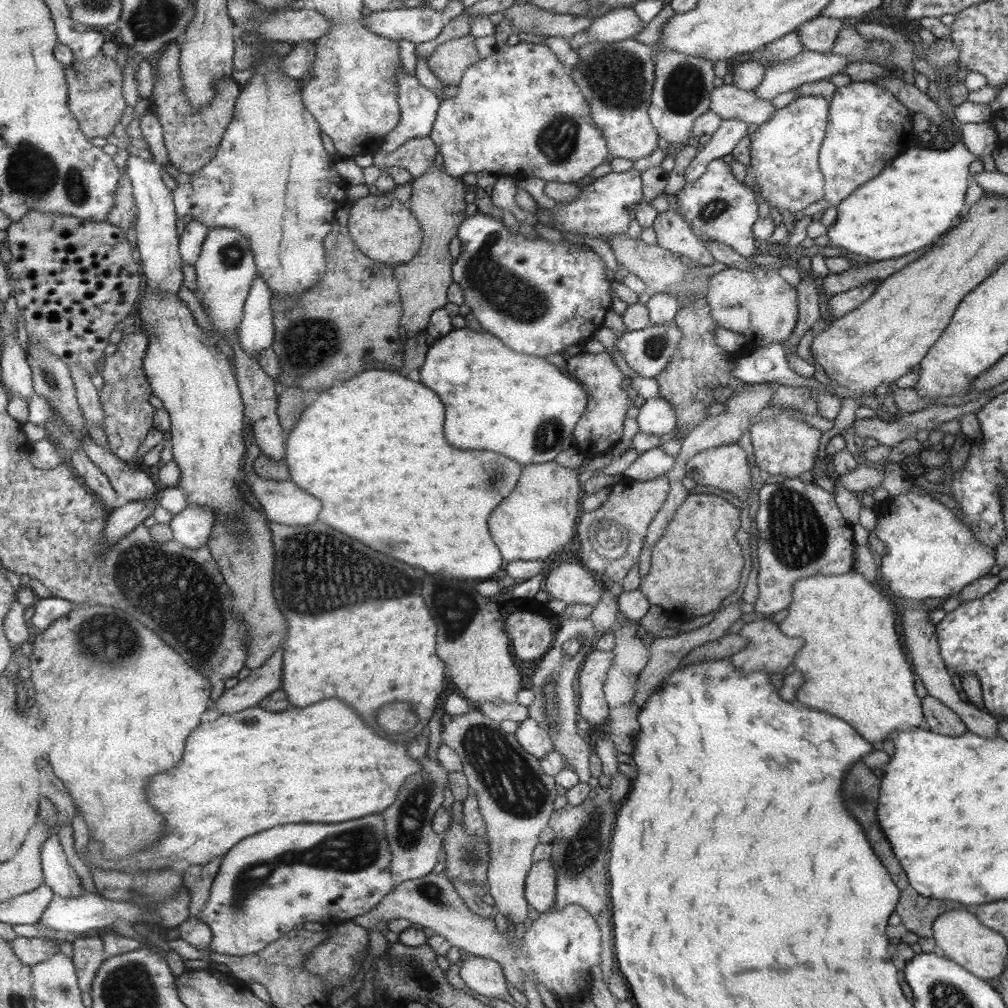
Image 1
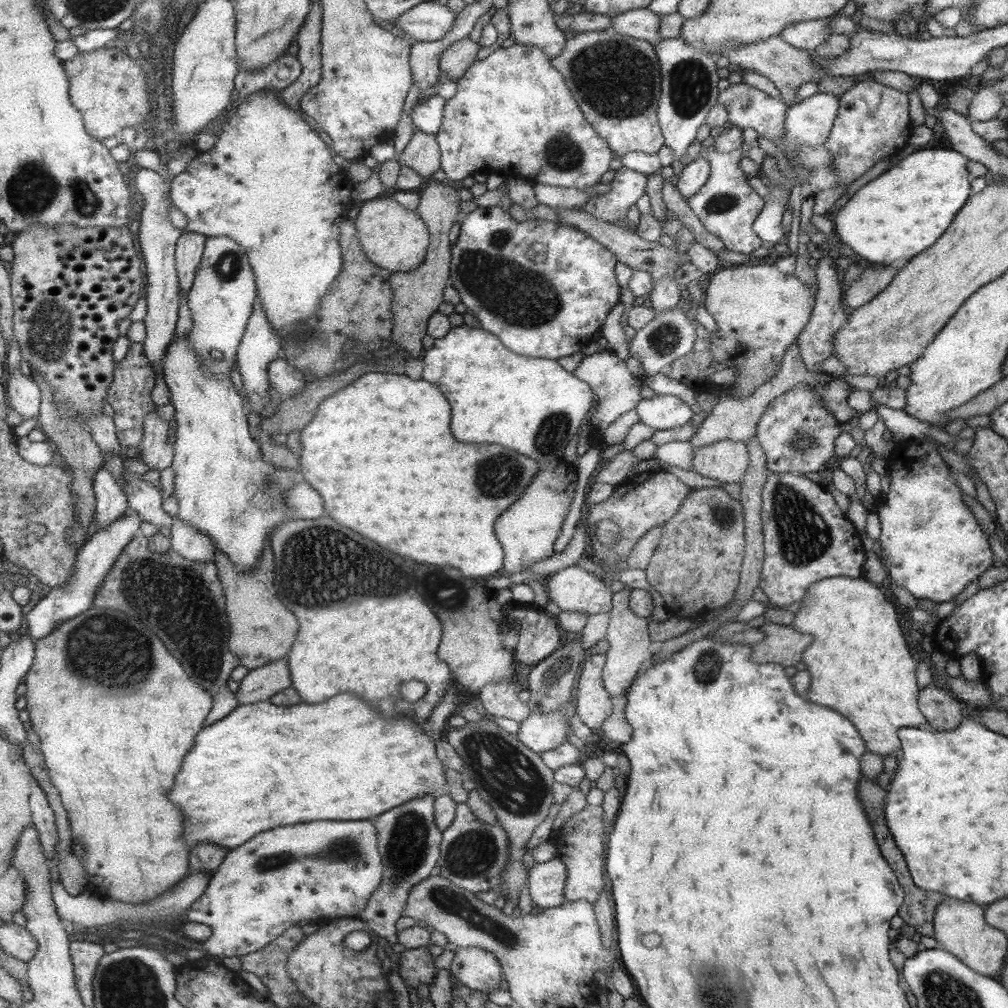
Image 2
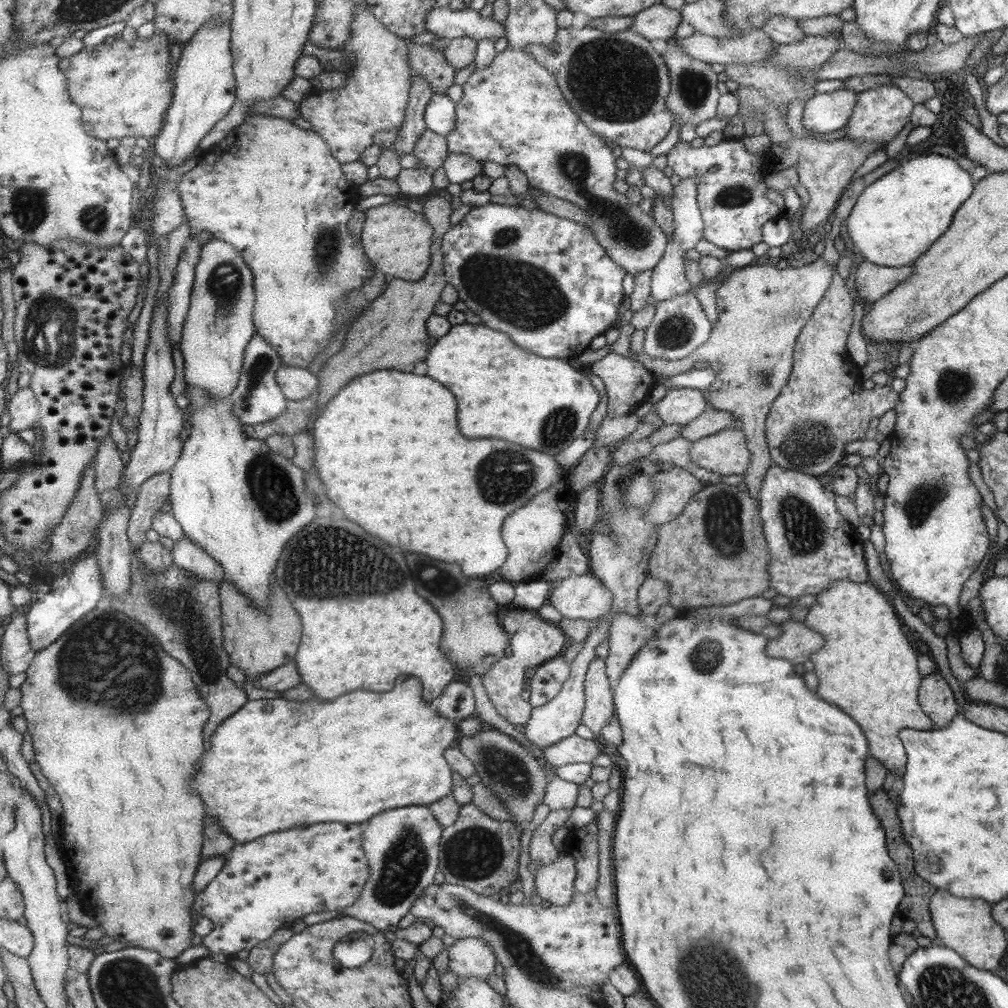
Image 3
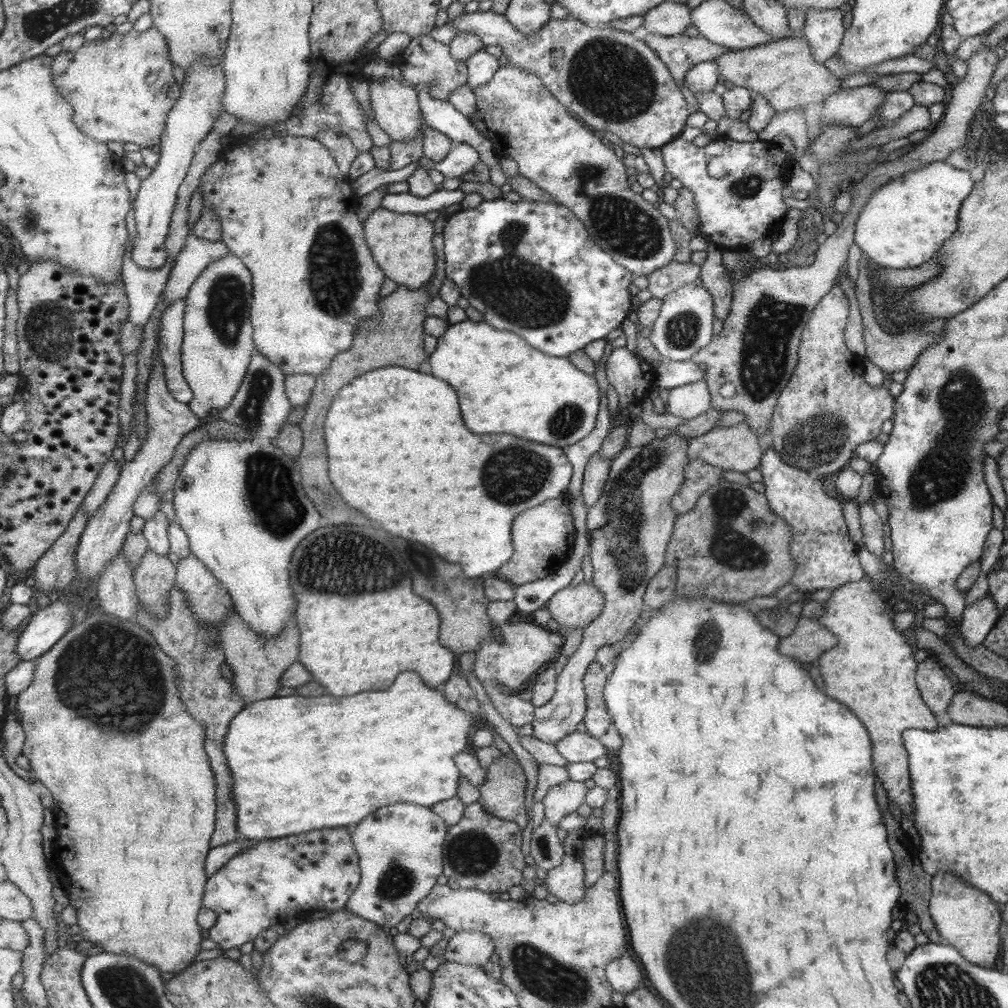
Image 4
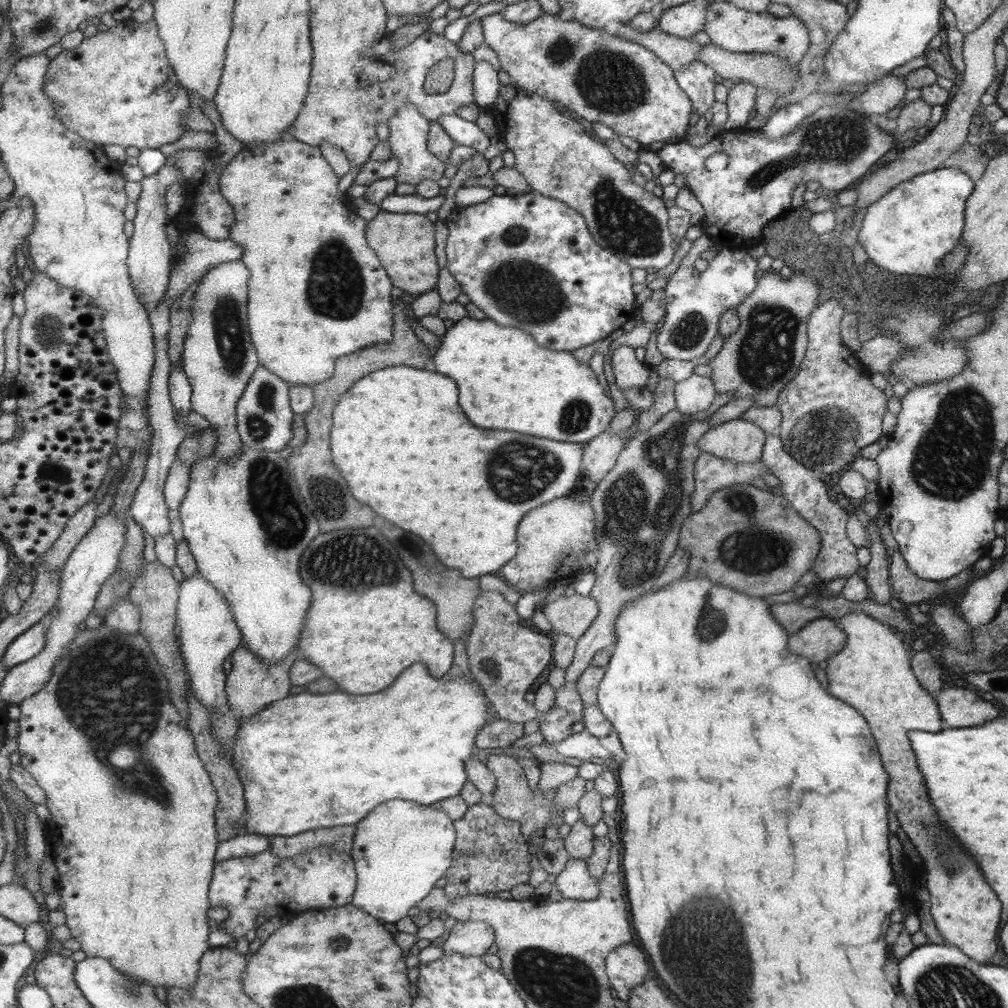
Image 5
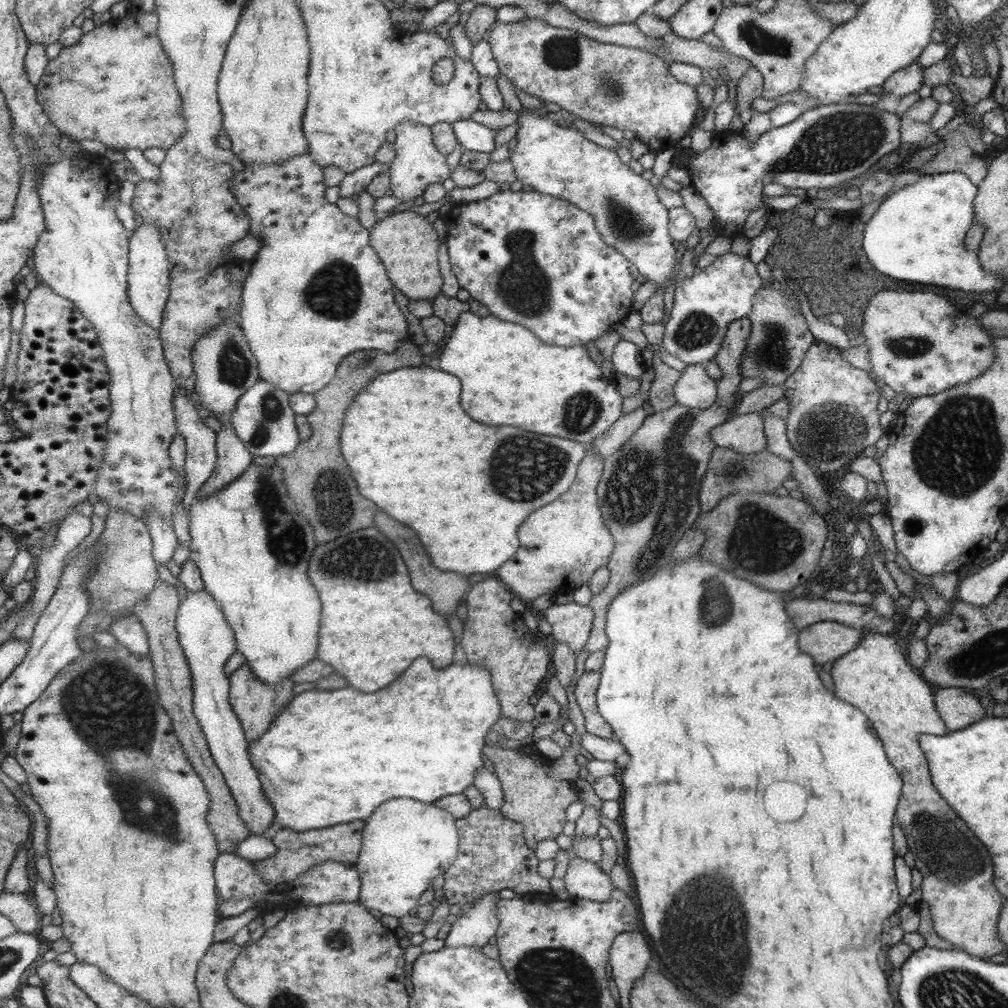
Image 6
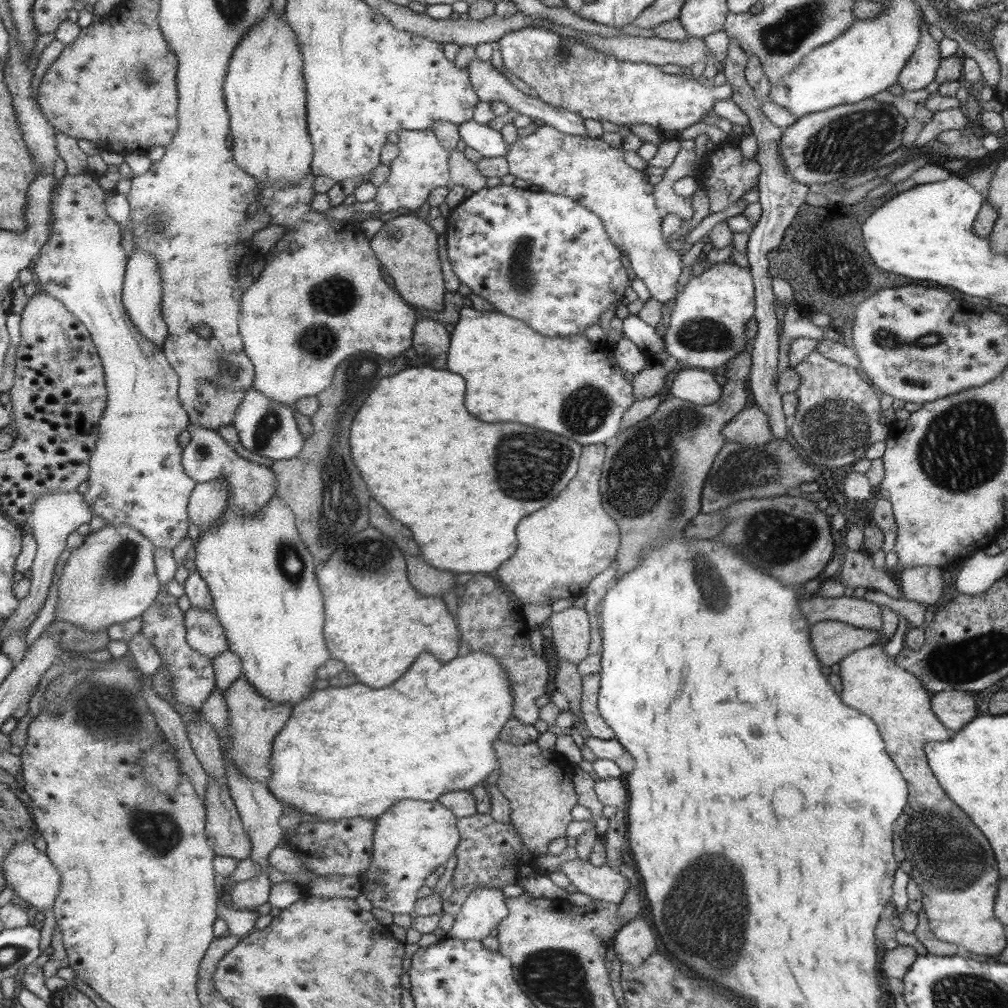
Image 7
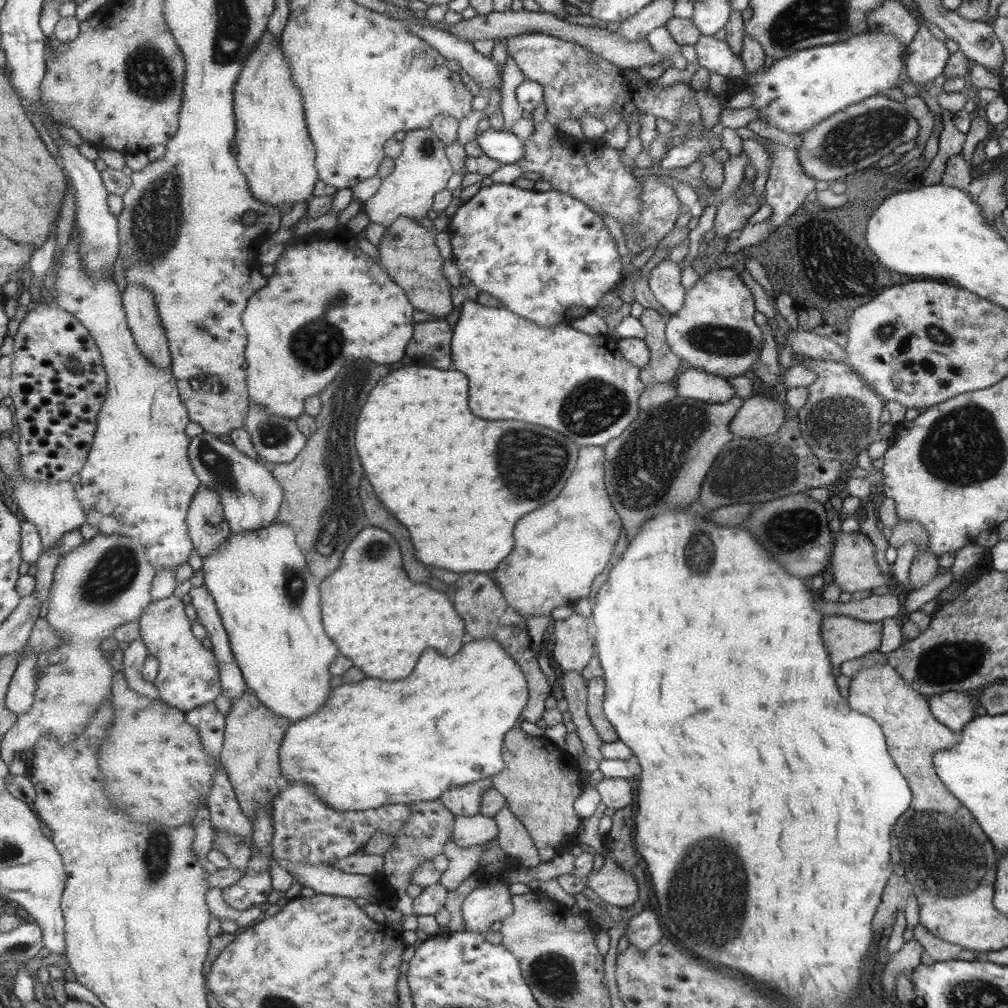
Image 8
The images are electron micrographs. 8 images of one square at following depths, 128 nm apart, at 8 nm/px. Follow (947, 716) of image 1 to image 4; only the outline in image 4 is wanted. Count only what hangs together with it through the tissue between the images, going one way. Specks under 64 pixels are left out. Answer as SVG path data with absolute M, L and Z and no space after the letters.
M929 657L917 663L915 682L925 706L928 706L933 714L947 713L947 705L951 703L954 688L938 663L931 661Z

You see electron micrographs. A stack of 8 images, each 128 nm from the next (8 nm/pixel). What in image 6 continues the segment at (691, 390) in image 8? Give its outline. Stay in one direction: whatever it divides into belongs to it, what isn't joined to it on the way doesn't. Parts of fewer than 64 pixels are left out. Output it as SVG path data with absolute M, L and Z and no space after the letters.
M705 364L686 365L680 372L673 391L677 404L706 409L716 401L716 382L705 374Z

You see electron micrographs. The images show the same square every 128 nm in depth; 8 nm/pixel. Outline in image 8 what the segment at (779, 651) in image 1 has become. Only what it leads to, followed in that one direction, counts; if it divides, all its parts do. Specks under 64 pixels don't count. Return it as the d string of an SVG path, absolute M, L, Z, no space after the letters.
M844 615L822 618L820 635L835 675L845 660L863 657L878 648L883 632L881 623L860 622Z

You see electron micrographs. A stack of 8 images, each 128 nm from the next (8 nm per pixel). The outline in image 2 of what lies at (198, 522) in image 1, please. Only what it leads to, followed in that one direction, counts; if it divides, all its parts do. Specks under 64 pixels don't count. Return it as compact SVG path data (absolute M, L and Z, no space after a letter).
M176 517L169 526L169 534L170 550L174 554L185 559L191 559L194 562L214 563L216 549L207 534L197 532L195 528L183 524L183 520Z

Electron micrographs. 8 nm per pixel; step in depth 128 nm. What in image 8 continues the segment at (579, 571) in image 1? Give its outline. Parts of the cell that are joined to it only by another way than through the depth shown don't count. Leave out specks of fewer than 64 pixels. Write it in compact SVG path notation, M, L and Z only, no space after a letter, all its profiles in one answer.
M572 613L568 618L564 620L557 620L553 624L553 638L555 638L553 648L553 660L557 662L557 666L560 666L562 672L569 672L569 670L575 670L580 672L588 661L593 656L593 642L589 642L589 634L587 634L587 620L583 616L577 616Z

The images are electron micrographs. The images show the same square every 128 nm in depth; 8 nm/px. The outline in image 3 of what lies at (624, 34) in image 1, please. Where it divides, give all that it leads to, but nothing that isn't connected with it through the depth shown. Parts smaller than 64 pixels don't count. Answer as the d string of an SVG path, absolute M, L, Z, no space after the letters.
M661 3L631 16L629 29L650 40L665 40L674 37L675 28L682 18L679 10L671 9Z

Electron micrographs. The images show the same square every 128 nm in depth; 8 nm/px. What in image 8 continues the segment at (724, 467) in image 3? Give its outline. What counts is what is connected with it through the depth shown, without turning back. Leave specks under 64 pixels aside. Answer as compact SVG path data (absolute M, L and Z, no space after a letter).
M772 394L751 395L732 418L729 430L734 437L749 439L775 433L788 419L789 414Z

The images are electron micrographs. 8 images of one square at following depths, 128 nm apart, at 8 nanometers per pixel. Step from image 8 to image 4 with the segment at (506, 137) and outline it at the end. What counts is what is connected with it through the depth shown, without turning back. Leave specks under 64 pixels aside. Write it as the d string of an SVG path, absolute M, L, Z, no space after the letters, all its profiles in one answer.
M414 85L414 89L417 89L417 101L418 106L424 120L424 124L432 130L437 130L440 134L443 134L446 138L453 141L454 145L462 143L467 144L477 151L478 160L487 165L490 168L494 164L499 162L499 156L491 148L491 142L486 140L474 126L469 122L466 116L463 116L460 112L457 112L449 102L433 99L427 95L426 90L423 86Z

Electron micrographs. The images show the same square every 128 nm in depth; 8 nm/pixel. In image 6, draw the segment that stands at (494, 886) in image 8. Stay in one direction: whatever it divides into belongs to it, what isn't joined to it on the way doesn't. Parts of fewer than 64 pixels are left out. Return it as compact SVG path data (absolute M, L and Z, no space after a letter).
M498 893L479 897L475 905L459 917L451 918L450 929L443 940L445 947L470 946L481 948L496 934L499 919L495 914Z

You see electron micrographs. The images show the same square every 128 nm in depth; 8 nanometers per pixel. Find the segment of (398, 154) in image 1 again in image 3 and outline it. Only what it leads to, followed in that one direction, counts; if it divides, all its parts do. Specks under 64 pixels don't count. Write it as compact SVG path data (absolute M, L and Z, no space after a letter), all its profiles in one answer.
M425 130L415 142L411 154L419 160L419 166L431 175L436 168L444 164L448 156L447 140L443 135Z

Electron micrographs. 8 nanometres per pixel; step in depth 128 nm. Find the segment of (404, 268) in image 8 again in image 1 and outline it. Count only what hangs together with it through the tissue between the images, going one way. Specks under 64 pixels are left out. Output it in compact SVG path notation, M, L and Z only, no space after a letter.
M367 195L357 198L348 213L346 227L353 244L367 258L392 266L409 262L420 250L423 232L420 223L406 204L399 204L393 196Z

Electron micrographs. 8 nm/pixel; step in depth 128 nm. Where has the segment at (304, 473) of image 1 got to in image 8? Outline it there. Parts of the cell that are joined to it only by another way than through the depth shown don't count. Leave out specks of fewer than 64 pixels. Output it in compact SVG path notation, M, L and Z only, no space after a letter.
M403 366L401 370L395 370L393 374L387 374L385 378L381 378L377 382L377 386L373 388L373 394L369 394L369 404L365 402L365 410L361 410L361 418L357 418L357 454L361 454L361 466L365 466L365 478L373 486L373 492L377 494L377 498L381 498L385 508L409 530L409 534L413 534L411 542L413 542L415 558L421 558L421 562L425 562L425 564L445 568L445 570L451 570L458 574L465 572L491 573L489 570L495 570L495 566L509 554L509 550L513 546L511 532L513 532L515 520L519 520L523 514L547 504L549 500L553 500L559 494L567 476L575 468L575 460L580 452L580 446L573 444L572 440L569 442L569 440L553 430L533 426L527 422L517 422L517 420L491 422L491 420L481 420L481 418L473 416L467 408L467 378L461 372L437 370L437 368L426 366Z

